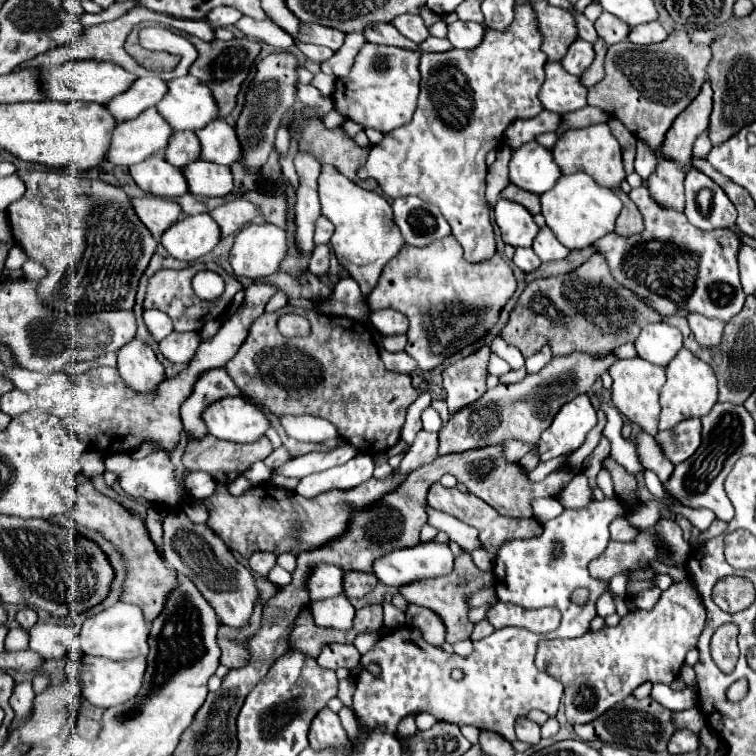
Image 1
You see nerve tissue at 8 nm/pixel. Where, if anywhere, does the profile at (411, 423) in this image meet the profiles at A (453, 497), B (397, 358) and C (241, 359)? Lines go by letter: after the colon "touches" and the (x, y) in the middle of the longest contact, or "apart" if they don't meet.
A: apart
B: apart
C: touches (405, 414)

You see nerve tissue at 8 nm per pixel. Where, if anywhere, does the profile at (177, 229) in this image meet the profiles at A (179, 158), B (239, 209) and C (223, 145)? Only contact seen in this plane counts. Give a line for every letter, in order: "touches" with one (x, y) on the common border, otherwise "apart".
A: apart
B: touches (216, 224)
C: apart

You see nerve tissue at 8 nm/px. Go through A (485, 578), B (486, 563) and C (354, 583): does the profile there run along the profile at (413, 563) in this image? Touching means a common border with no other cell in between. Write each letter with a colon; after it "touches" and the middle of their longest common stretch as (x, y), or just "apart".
A: touches (429, 578)
B: apart
C: touches (375, 576)

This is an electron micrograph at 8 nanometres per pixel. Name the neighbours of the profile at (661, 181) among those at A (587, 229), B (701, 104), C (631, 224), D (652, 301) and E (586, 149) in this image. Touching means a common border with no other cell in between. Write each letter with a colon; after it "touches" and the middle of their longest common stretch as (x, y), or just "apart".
A: apart
B: touches (675, 161)
C: apart
D: touches (661, 203)
E: apart

